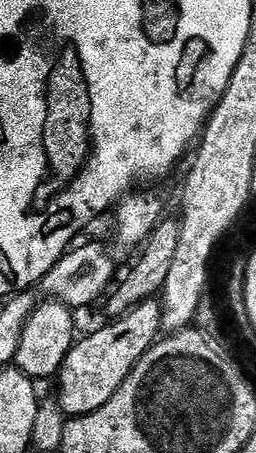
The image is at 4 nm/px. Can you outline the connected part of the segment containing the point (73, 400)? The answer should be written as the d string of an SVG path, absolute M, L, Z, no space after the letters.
M146 299L134 305L130 312L120 314L116 318L118 321L113 321L110 325L95 330L90 337L85 337L82 341L80 338L74 344L55 377L58 401L56 404L62 413L69 417L82 417L88 413L99 411L99 407L103 407L103 403L107 403L107 399L111 399L111 395L121 386L123 379L135 367L135 363L153 346L158 338L161 329L161 310L162 306L156 300Z

